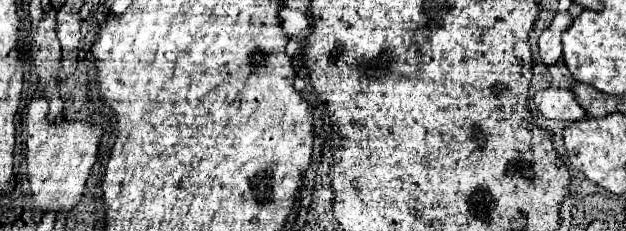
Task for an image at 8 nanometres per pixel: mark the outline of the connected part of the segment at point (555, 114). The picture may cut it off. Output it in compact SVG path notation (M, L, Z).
M547 88L535 94L533 98L537 110L551 120L575 122L587 116L587 112L579 106L575 94L567 88Z

